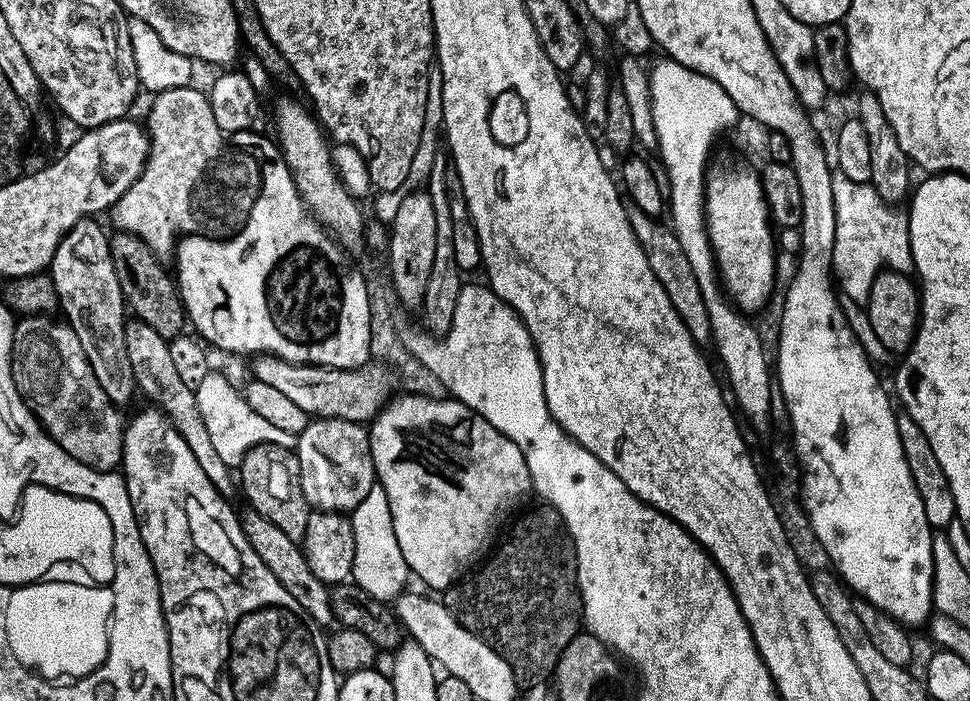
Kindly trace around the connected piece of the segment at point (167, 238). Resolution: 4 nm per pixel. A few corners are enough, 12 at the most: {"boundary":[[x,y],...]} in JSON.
{"boundary":[[196,86],[158,92],[148,161],[112,205],[155,256],[191,225],[189,188],[219,148]]}

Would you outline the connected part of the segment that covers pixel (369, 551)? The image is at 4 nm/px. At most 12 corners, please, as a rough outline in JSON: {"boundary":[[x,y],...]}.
{"boundary":[[380,483],[350,513],[352,580],[395,598],[410,573]]}

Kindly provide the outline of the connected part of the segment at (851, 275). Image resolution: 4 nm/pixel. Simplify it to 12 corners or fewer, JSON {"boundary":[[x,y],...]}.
{"boundary":[[836,170],[832,271],[864,306],[913,271],[908,217]]}

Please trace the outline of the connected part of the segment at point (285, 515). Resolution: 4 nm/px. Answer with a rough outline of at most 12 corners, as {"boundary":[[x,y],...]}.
{"boundary":[[251,448],[238,466],[251,511],[303,541],[310,509],[295,451]]}

